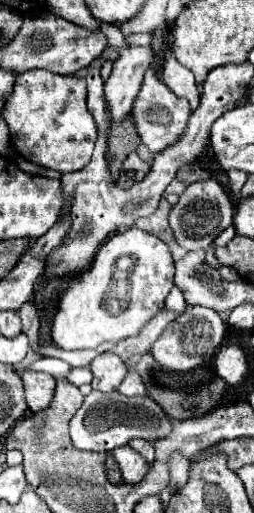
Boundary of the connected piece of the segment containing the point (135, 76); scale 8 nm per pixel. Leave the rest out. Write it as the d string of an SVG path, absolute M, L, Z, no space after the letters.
M102 22L102 30L110 42L110 46L118 48L120 60L116 60L112 74L106 82L106 108L110 114L110 126L120 124L132 110L132 100L136 98L144 70L152 60L150 48L126 46L120 30L108 22Z

